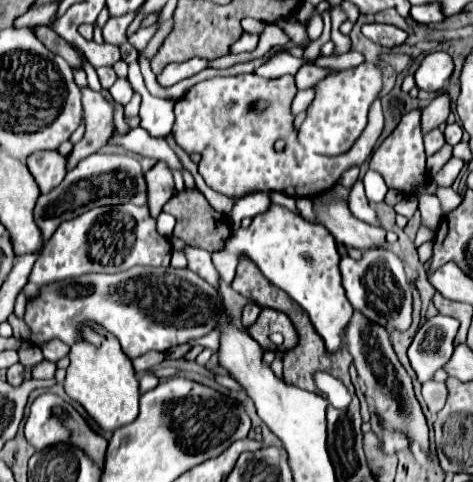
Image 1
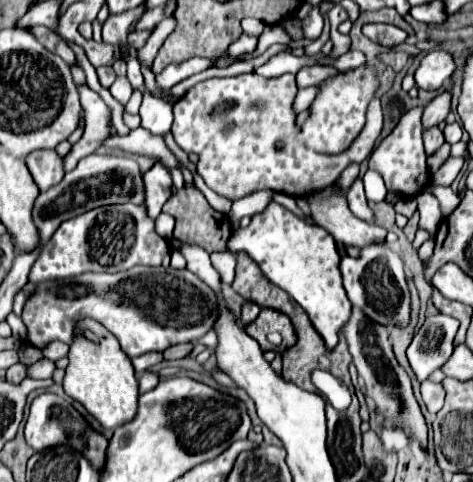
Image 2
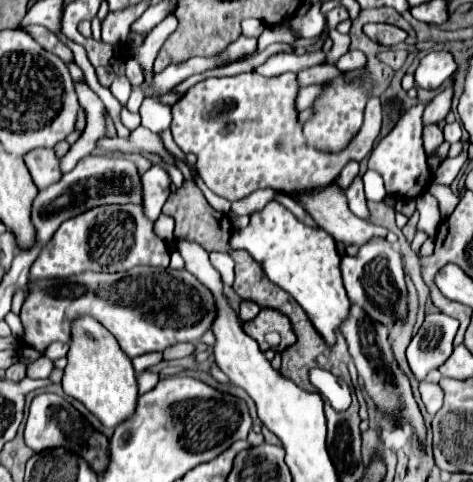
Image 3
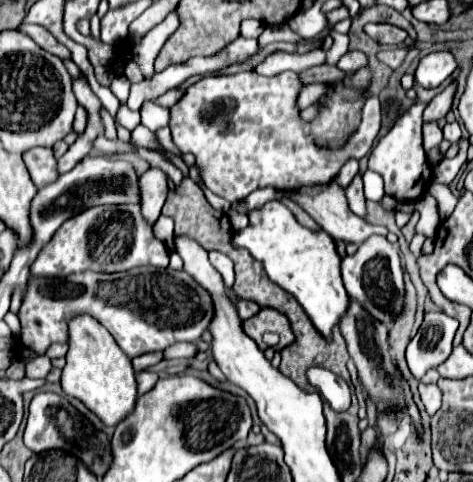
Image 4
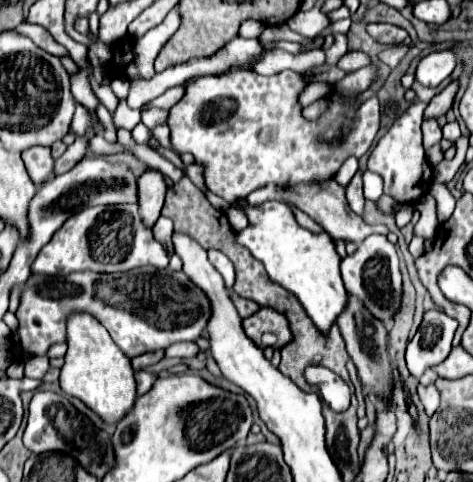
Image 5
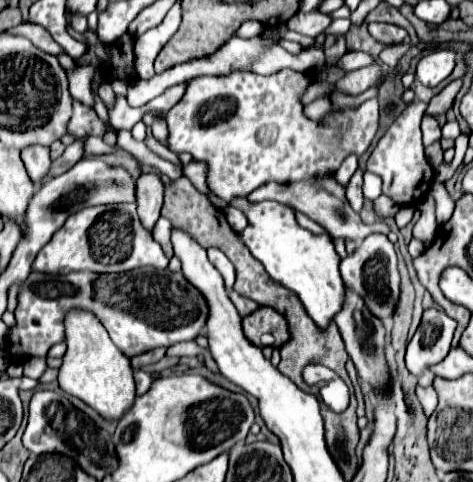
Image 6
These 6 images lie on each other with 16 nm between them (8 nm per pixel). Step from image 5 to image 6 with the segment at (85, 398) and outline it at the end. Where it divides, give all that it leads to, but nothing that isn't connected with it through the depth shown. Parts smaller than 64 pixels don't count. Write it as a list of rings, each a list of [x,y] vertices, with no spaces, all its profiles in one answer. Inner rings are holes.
[[[72,310],[68,312],[66,320],[66,354],[64,364],[60,366],[58,382],[60,388],[86,402],[90,408],[94,408],[104,420],[116,422],[128,408],[132,408],[136,398],[136,384],[134,384],[134,370],[130,366],[130,358],[120,352],[112,344],[112,338],[108,336],[106,328],[100,324],[96,316],[92,316],[86,310]]]

